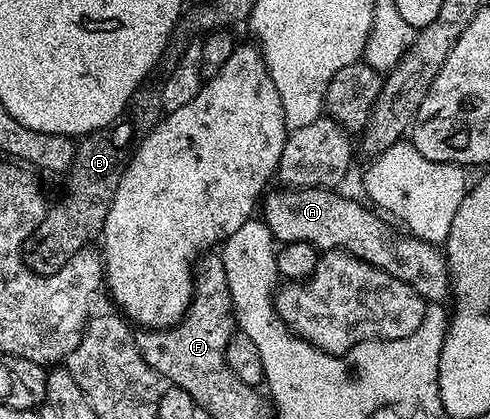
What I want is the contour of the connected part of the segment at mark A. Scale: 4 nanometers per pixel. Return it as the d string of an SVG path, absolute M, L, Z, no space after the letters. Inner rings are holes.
M286 187L280 191L270 191L263 200L263 221L277 242L282 245L311 243L321 252L350 252L355 258L399 278L399 282L407 282L407 286L416 290L426 302L433 303L434 300L437 303L434 305L441 306L444 300L446 303L450 299L449 261L438 245L428 244L412 234L396 236L372 207L364 208L359 201L340 196L340 191L331 188Z

